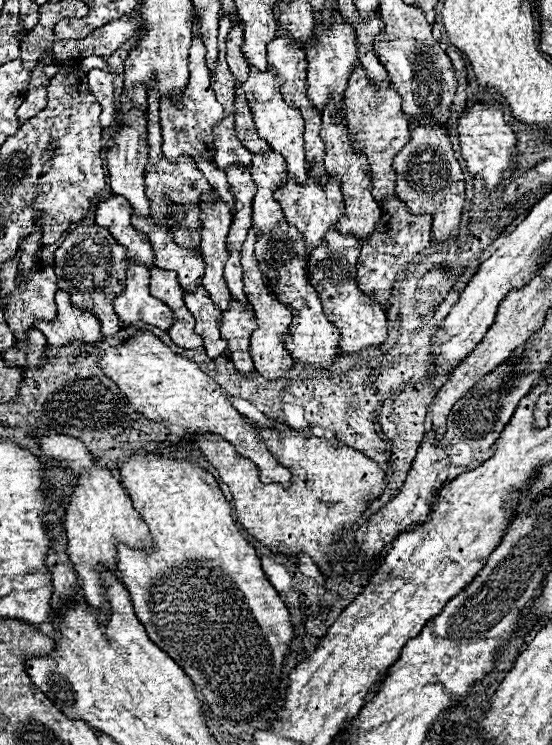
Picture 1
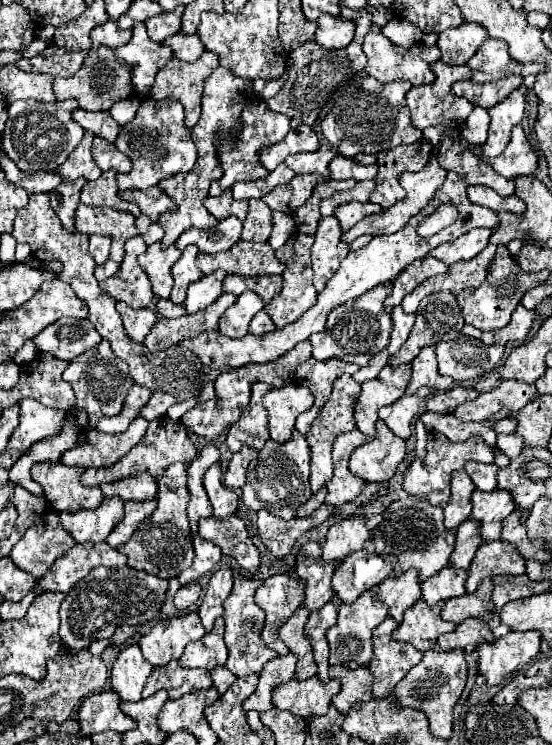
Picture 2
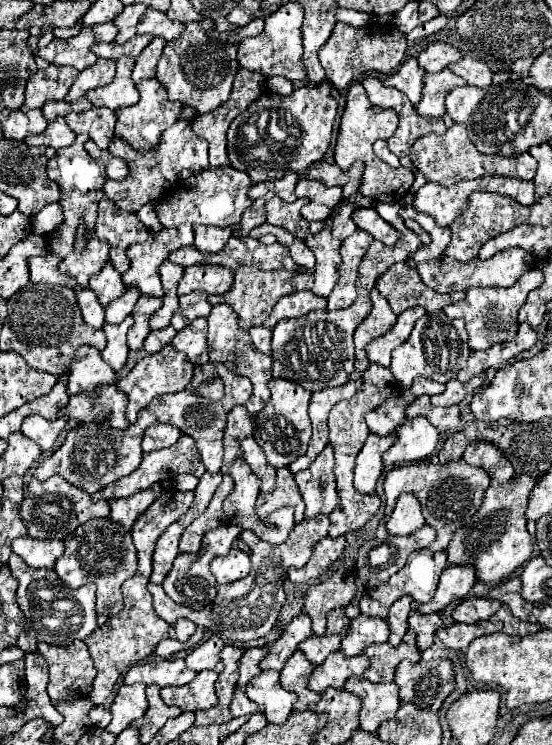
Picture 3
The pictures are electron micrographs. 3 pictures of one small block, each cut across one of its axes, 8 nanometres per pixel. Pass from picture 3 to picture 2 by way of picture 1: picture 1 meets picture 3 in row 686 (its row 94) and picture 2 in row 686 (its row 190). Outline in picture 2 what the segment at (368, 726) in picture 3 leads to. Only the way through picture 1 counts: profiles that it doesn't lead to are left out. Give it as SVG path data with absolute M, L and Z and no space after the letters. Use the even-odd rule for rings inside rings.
M388 616L374 630L372 638L374 658L368 664L374 676L374 686L372 686L374 698L388 696L394 690L394 686L410 672L410 668L422 660L422 652L416 650L412 644L398 642L392 638L396 626L400 624L396 624L394 618Z

